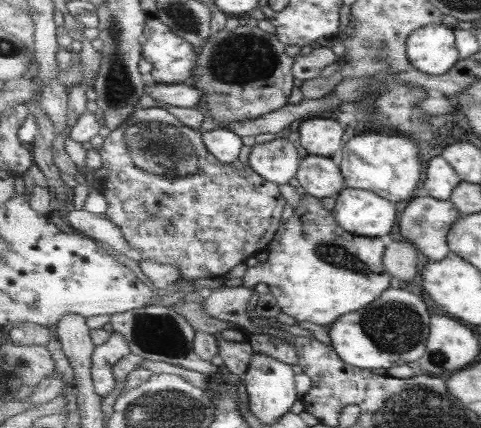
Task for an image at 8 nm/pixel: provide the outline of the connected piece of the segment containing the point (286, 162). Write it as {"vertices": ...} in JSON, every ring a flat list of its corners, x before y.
{"vertices":[[276,138,264,144,255,144,251,147,251,153,247,154,248,166,250,166,257,174,260,174,268,182,278,184,288,184,292,178,297,179,297,175,301,166,302,159,296,150,296,146,292,142,288,142,286,138]]}

